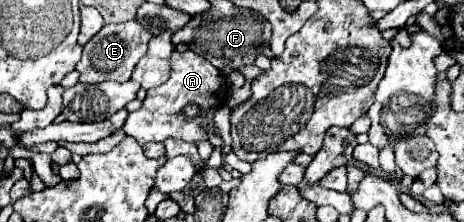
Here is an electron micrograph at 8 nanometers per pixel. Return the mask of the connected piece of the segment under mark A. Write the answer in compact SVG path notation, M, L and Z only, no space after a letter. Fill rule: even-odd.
M174 50L170 64L172 64L170 80L164 82L162 86L148 90L142 108L132 112L126 120L126 124L124 124L124 132L128 136L132 136L140 146L144 146L148 142L164 142L166 138L180 138L180 140L186 140L186 142L208 140L204 126L210 126L216 132L212 116L214 116L216 108L220 106L220 100L222 100L220 94L224 96L224 80L220 76L218 68L208 64L208 60L194 54L192 50L186 50L182 54ZM188 104L200 106L204 116L186 122L182 108L188 106Z

